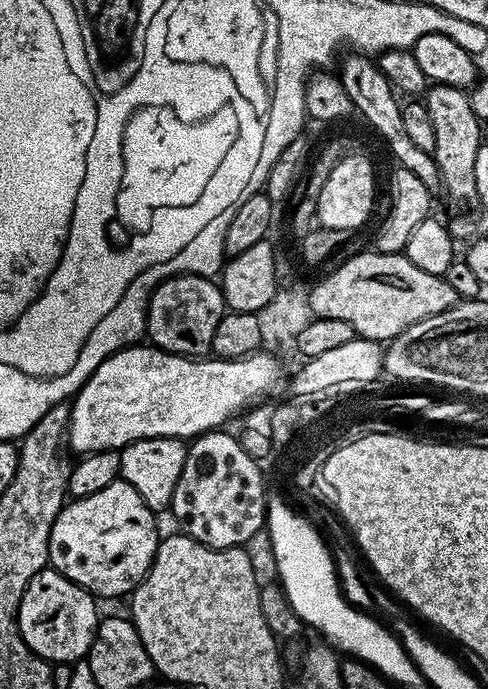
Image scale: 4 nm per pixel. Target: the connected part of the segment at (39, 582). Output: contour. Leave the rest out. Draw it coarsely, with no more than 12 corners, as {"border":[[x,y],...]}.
{"border":[[51,566],[30,578],[20,633],[53,665],[83,661],[95,599]]}

